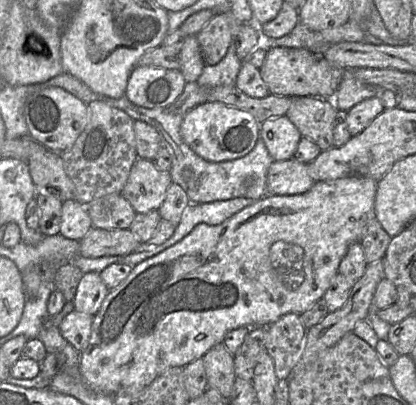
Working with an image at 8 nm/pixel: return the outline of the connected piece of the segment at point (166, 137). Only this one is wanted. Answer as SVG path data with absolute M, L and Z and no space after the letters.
M125 96L103 99L108 105L124 111L134 121L144 121L156 129L161 138L161 145L171 156L171 179L185 191L190 203L211 203L233 198L257 200L269 194L267 174L273 159L260 137L254 148L245 156L234 160L211 162L197 155L184 142L180 129L185 114L169 111L166 108L140 107L131 103Z

